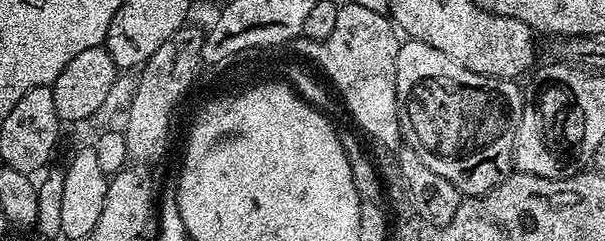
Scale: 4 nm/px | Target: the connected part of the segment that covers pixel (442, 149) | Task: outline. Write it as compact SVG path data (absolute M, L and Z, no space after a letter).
M417 39L402 42L397 58L397 119L401 122L401 137L404 146L415 149L415 153L419 153L419 158L423 160L423 165L427 165L427 169L431 169L439 177L451 181L451 185L460 189L462 196L480 197L486 195L488 191L504 183L514 170L513 146L515 145L517 123L521 120L521 104L523 102L522 88L517 88L517 85L512 79L492 79L489 75L471 73L471 69L451 61L451 57L447 57L447 53L439 53L439 49L421 43Z

